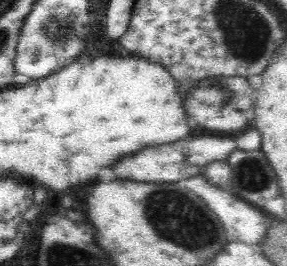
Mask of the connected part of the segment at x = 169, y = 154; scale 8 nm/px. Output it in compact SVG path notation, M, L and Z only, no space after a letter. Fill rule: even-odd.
M195 137L195 139L181 139L171 145L163 147L145 148L141 153L125 156L119 163L115 163L113 171L119 177L133 179L137 183L181 183L190 177L201 174L201 169L214 161L227 159L233 151L237 150L235 139L229 137Z

